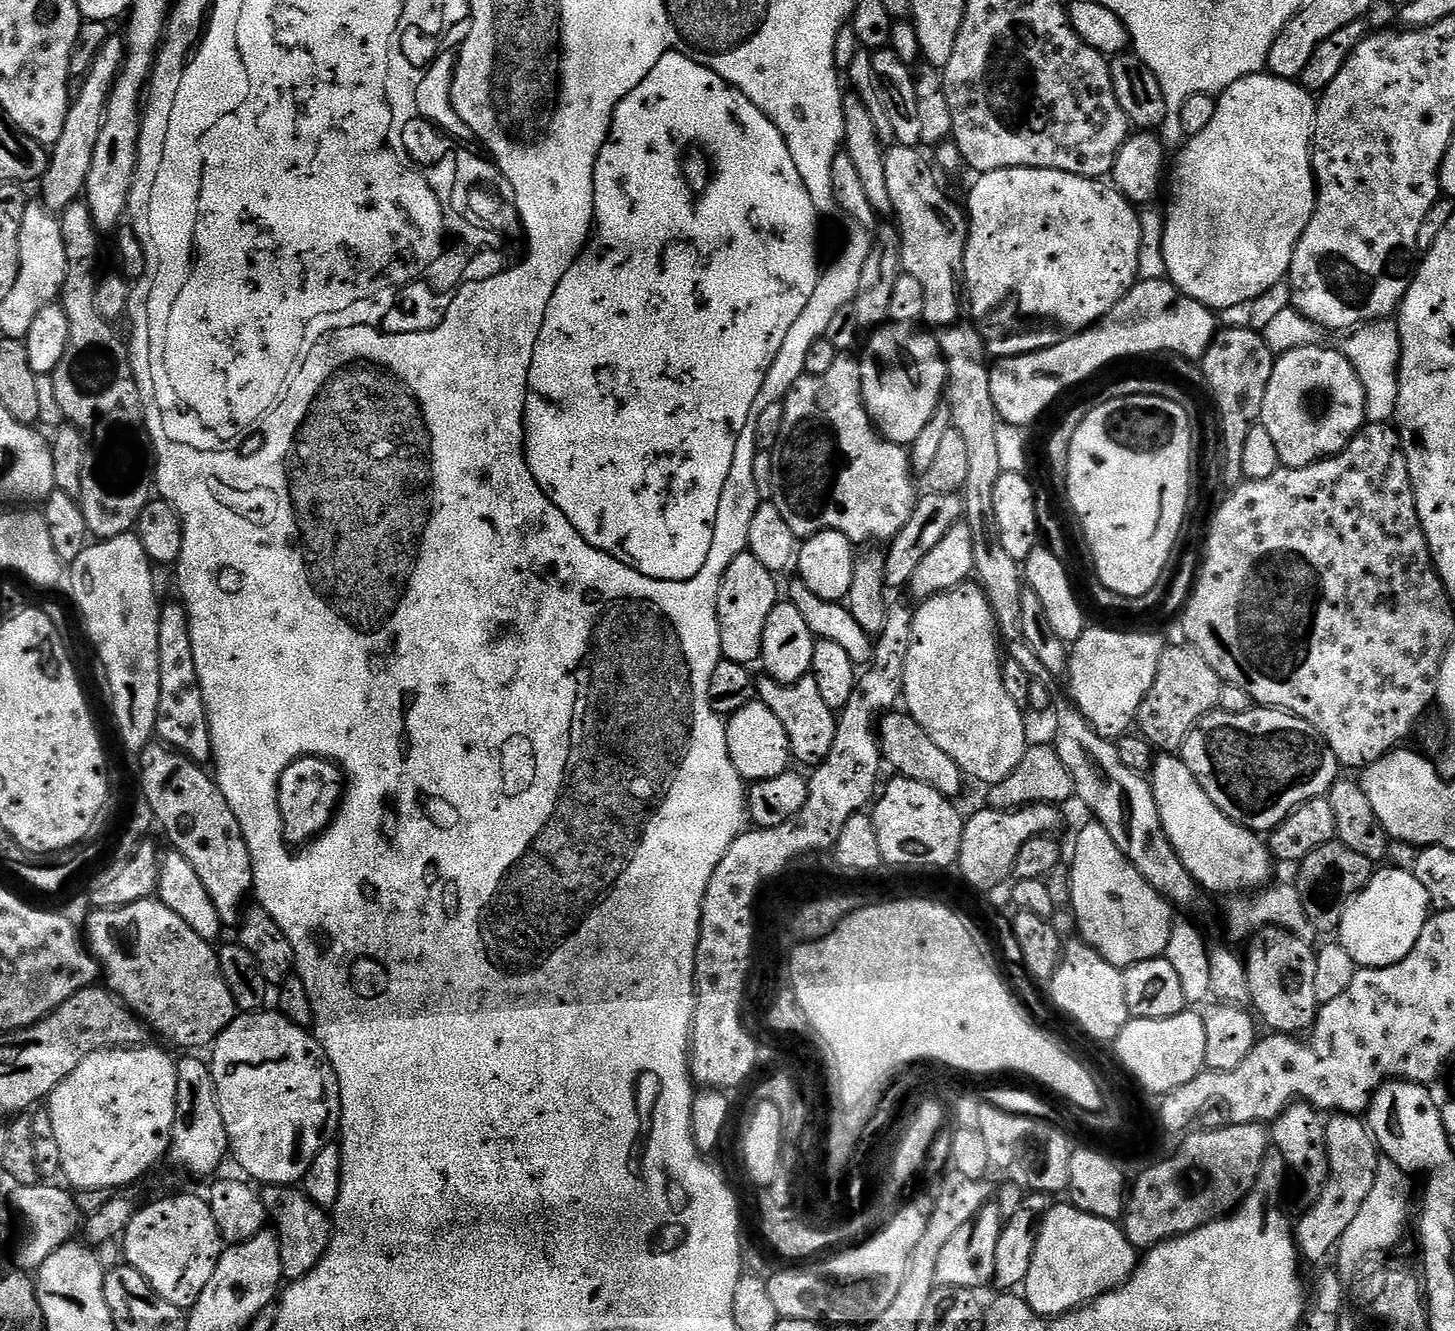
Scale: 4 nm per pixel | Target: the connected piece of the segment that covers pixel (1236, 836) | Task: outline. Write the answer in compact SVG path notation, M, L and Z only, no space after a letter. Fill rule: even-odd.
M1157 755L1152 761L1150 783L1168 840L1178 858L1182 858L1182 866L1190 870L1205 893L1244 894L1249 890L1263 889L1273 879L1274 857L1267 843L1257 833L1226 818L1226 814L1222 814L1222 810L1210 802L1210 794L1198 786L1198 778L1190 774L1179 755Z

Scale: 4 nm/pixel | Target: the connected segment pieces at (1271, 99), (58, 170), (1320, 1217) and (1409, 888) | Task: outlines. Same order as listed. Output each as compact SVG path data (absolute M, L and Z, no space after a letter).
M1257 74L1247 76L1225 92L1219 93L1216 101L1216 113L1210 124L1197 136L1187 137L1184 149L1176 156L1176 165L1171 165L1172 201L1168 204L1168 212L1164 218L1164 257L1166 258L1166 276L1176 289L1184 296L1194 298L1213 310L1220 308L1236 308L1247 300L1256 300L1263 292L1268 292L1276 283L1283 281L1288 275L1294 250L1306 230L1310 226L1310 218L1316 209L1316 175L1312 173L1312 130L1316 127L1317 101L1313 93L1308 92L1296 80L1284 80L1281 76Z
M109 35L108 40L102 46L102 50L98 50L98 54L92 57L92 65L86 73L83 80L79 81L78 88L80 93L75 93L74 99L68 105L68 113L66 114L66 123L62 129L62 134L58 138L58 142L51 145L50 155L48 158L48 169L46 174L41 176L38 181L40 187L39 199L44 207L49 208L54 213L62 213L72 204L77 203L84 196L84 187L90 178L90 162L94 162L94 146L98 146L98 134L102 134L102 122L106 118L106 106L108 105L108 96L112 93L114 82L118 78L120 68L124 65L124 49L126 40L123 35Z
M1329 1115L1324 1129L1328 1151L1328 1181L1320 1197L1303 1209L1304 1217L1294 1224L1296 1250L1307 1263L1309 1260L1312 1264L1333 1255L1342 1234L1346 1234L1358 1210L1362 1210L1362 1202L1366 1202L1370 1190L1374 1190L1374 1178L1382 1159L1376 1140L1372 1137L1372 1129L1359 1115Z
M1387 866L1373 871L1370 882L1352 899L1340 923L1338 942L1362 968L1385 968L1402 962L1422 934L1430 901L1415 871Z

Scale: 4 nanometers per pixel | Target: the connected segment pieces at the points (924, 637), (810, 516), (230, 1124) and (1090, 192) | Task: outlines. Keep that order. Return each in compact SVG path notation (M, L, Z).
M965 582L957 588L951 588L949 592L943 592L937 596L923 601L914 611L914 634L910 638L910 655L906 658L906 670L904 671L904 695L902 697L903 707L909 716L914 718L914 722L918 722L918 726L922 726L922 730L926 730L926 734L930 734L930 738L934 738L934 742L945 754L950 754L950 758L954 758L954 762L958 762L960 771L965 777L981 780L984 786L991 786L1002 782L1002 778L1006 778L1006 774L1010 774L1010 770L1014 770L1014 766L1018 766L1018 762L1022 762L1022 758L1027 754L1030 747L1030 739L1028 740L1028 732L1024 729L1025 713L1014 704L1013 699L1006 694L1006 689L1002 686L1002 648L998 643L998 629L996 627L996 618L992 613L992 606L988 601L988 595L976 582Z
M852 354L837 355L834 366L830 366L830 370L826 370L826 374L818 374L817 376L805 374L801 376L799 380L792 383L792 389L788 391L787 396L782 401L784 406L782 430L776 439L775 448L771 449L772 465L774 466L771 503L778 506L778 511L782 513L782 518L786 518L787 524L790 525L790 530L794 530L797 538L807 538L819 532L837 532L851 540L853 545L856 546L866 543L867 540L891 542L898 534L898 530L902 530L902 526L906 526L906 522L910 522L910 518L916 509L918 491L916 492L916 484L912 481L914 473L912 471L909 449L899 444L891 444L890 441L884 439L876 431L872 420L868 417L867 410L864 409L860 360L854 357L855 355Z
M265 1010L237 1015L211 1045L211 1052L218 1110L222 1110L231 1159L236 1159L237 1166L245 1172L241 1173L257 1185L299 1185L306 1170L310 1170L310 1162L318 1158L320 1151L340 1131L340 1087L327 1051L309 1029L294 1026L279 1011Z
M999 168L977 175L975 179L968 192L968 208L966 204L968 241L964 251L964 284L972 319L976 321L993 357L1025 356L1028 352L1041 352L1044 348L1066 339L1073 332L1082 332L1085 328L1092 327L1137 283L1140 217L1137 209L1111 183L1049 168Z

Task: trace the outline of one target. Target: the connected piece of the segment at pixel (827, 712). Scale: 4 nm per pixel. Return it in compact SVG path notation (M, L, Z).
M767 674L761 677L761 680L759 677L755 681L756 696L759 703L768 707L773 712L774 718L782 722L786 738L790 742L793 761L797 765L805 764L808 770L816 769L822 762L826 762L826 754L830 754L834 746L837 713L830 706L826 706L818 682L814 682L811 674L798 678L798 682L793 684L783 684Z

